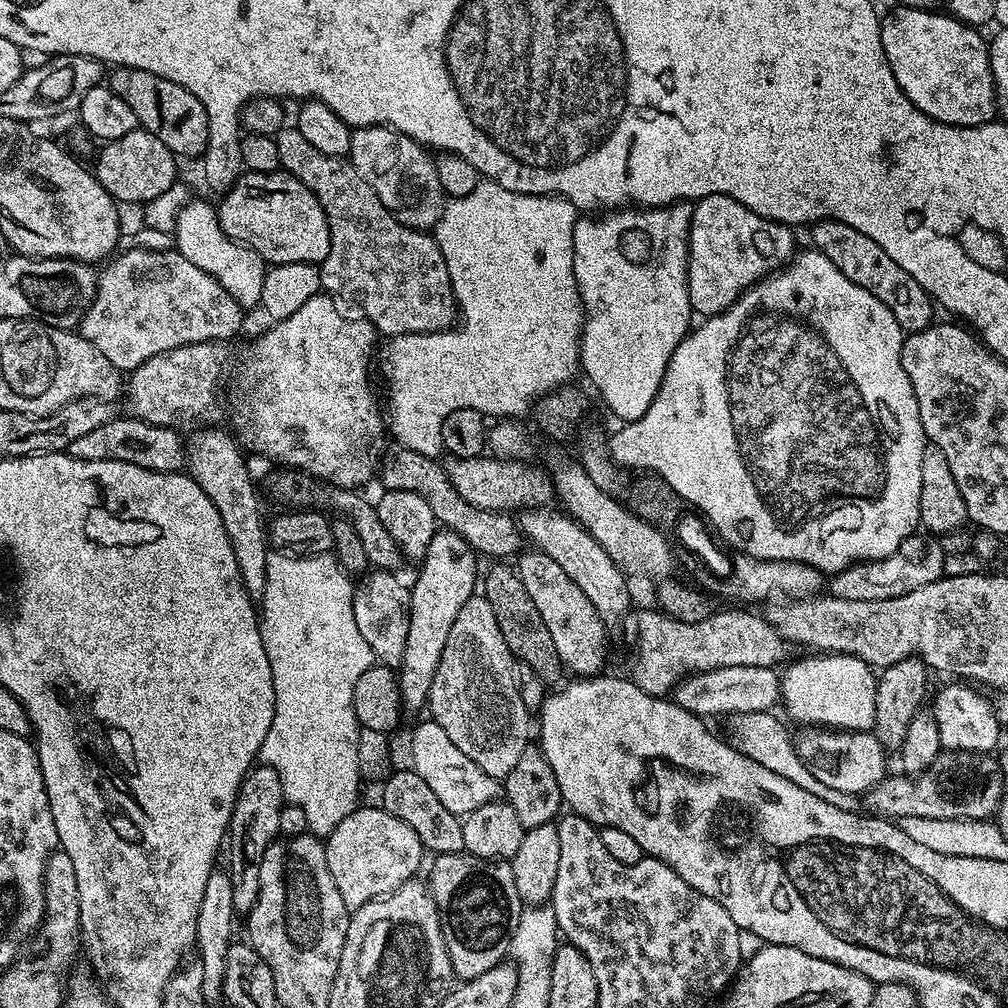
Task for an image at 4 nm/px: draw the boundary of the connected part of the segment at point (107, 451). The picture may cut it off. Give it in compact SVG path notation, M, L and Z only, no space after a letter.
M113 418L70 442L67 455L90 462L126 462L155 472L179 472L185 467L185 441L176 432L179 431L175 427L164 428L160 424L148 424L145 420Z

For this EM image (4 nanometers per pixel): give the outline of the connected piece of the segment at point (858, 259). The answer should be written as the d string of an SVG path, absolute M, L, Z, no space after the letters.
M831 218L815 221L810 231L811 247L830 258L830 262L834 262L834 266L838 266L838 270L842 270L842 274L850 278L850 282L874 294L878 302L882 302L886 310L894 314L898 326L904 333L920 332L933 323L932 297L926 294L926 290L922 290L922 286L918 286L918 282L914 282L914 278L910 278L910 274L906 274L906 270L902 270L902 266L898 266L898 262L894 262L894 258L890 258L890 254L886 254L886 250L882 250L882 246L878 246L878 242L874 242L874 238L866 238L862 230L854 230L854 226L846 226L846 222Z

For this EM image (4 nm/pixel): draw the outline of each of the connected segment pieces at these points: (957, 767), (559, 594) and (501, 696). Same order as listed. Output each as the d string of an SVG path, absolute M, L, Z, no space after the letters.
M947 750L941 751L938 758L934 758L934 762L930 762L930 766L926 766L926 770L922 770L915 778L907 774L899 774L900 776L887 775L880 781L876 787L871 788L866 793L863 793L862 800L869 813L881 818L899 818L902 816L917 816L918 818L950 818L951 820L987 820L995 813L1000 806L1000 795L1006 791L1005 777L1000 774L1000 764L997 757L992 754L985 754L983 752L950 752Z
M539 550L521 551L518 556L518 571L522 586L526 586L526 594L534 598L534 606L538 606L538 614L542 614L542 622L546 622L546 630L550 630L550 638L554 638L554 647L558 650L558 658L569 673L580 678L599 676L605 671L604 655L608 648L604 645L604 628L606 621L594 610L590 598L578 586L574 586L574 578L558 566L554 558Z
M473 594L466 606L458 610L458 618L454 618L454 626L450 629L450 638L446 638L446 650L442 650L442 662L438 662L438 670L432 679L426 708L431 719L446 730L450 742L454 742L454 746L458 746L470 762L482 766L482 770L495 780L503 781L510 770L514 770L518 758L522 758L522 750L530 747L530 713L519 694L517 665L512 651L506 646L506 638L502 638L502 630L498 630L498 618L494 618L494 610L484 595Z

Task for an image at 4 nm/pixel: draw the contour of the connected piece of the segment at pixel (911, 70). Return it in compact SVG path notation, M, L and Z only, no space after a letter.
M897 6L880 22L882 34L882 50L886 54L886 62L890 70L894 70L894 78L898 86L930 118L943 124L953 124L963 128L974 128L978 124L987 124L997 115L996 87L988 61L989 41L979 36L977 29L966 24L952 14L939 16L936 10L923 8L906 8Z

